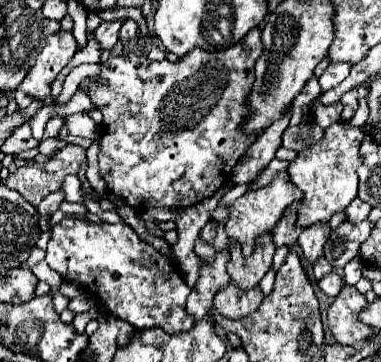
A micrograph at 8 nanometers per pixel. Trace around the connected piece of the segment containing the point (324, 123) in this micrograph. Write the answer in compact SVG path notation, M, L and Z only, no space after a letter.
M341 102L329 104L329 106L315 104L315 106L313 106L313 116L315 116L315 122L317 122L321 128L329 128L331 124L339 122L341 110L343 110L343 104L341 104Z

